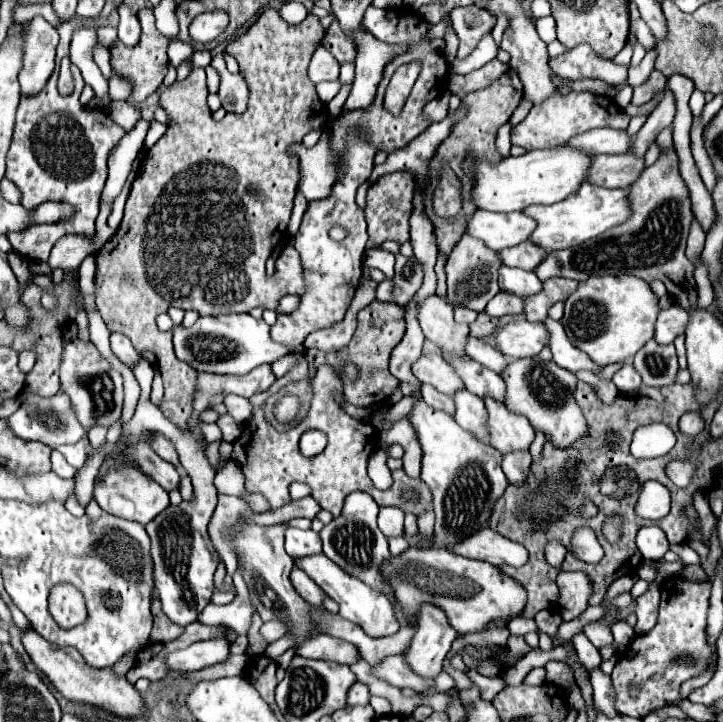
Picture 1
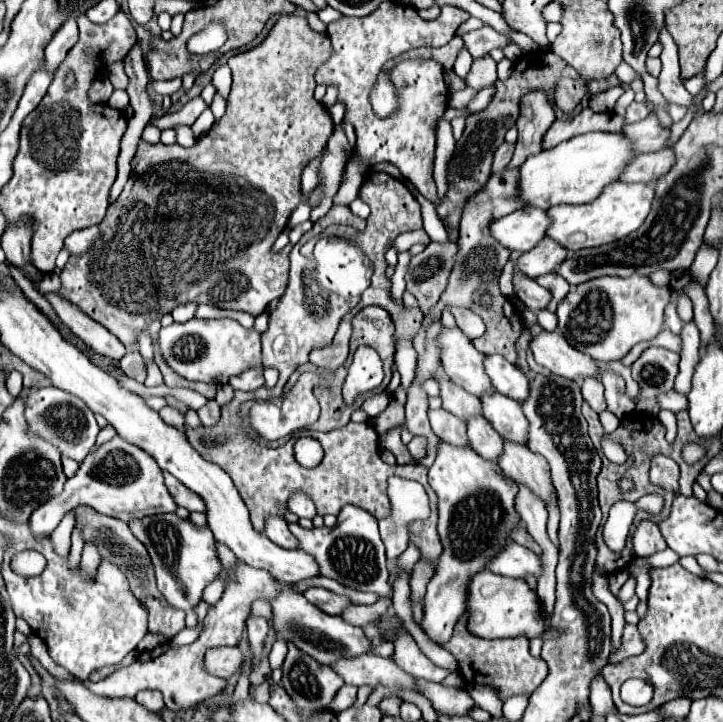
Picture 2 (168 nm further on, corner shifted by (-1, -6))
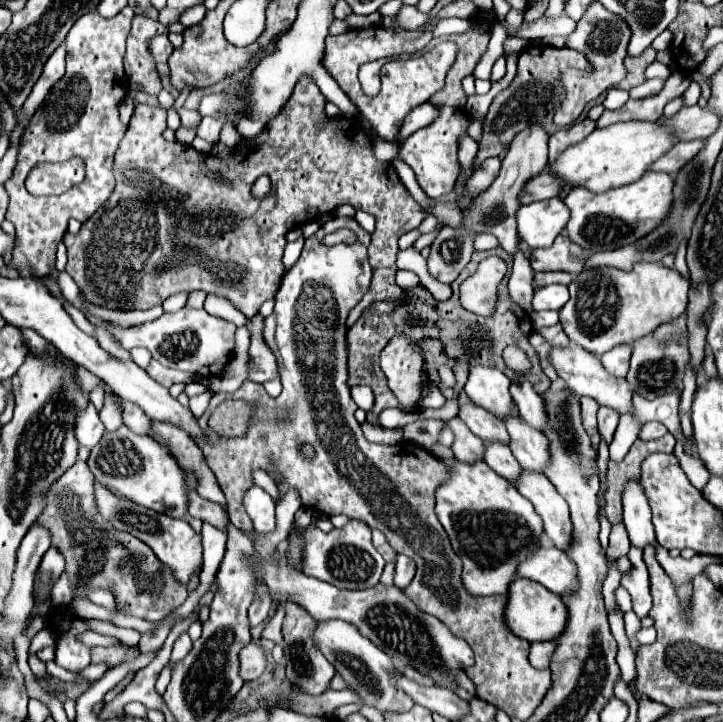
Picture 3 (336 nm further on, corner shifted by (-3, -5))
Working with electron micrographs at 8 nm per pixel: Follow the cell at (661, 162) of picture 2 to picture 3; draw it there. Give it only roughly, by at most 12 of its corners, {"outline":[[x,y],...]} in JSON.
{"outline":[[705,139],[681,141],[651,171],[679,173],[705,145]]}

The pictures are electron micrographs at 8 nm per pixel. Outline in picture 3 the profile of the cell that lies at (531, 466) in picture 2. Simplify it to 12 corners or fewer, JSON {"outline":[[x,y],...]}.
{"outline":[[523,471],[515,487],[533,503],[545,533],[571,547],[567,503],[541,473]]}

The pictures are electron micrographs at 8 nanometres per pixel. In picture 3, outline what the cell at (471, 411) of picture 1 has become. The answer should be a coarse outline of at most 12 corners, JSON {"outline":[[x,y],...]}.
{"outline":[[485,443],[485,463],[515,483],[523,471],[507,445]]}

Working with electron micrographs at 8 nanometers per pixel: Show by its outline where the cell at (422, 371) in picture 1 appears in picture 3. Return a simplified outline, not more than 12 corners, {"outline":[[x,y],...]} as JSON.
{"outline":[[475,403],[459,419],[483,441],[509,443],[505,423]]}

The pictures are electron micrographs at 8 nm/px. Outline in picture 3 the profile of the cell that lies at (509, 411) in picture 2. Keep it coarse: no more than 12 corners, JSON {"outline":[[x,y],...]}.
{"outline":[[507,417],[511,451],[525,471],[551,463],[549,439]]}

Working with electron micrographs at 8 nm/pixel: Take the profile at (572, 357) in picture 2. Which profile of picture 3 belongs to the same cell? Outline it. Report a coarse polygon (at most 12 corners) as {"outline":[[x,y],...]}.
{"outline":[[553,347],[557,375],[577,395],[633,415],[633,391],[583,347]]}

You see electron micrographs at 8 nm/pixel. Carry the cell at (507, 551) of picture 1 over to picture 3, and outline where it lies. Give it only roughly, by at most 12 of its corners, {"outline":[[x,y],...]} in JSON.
{"outline":[[541,547],[517,575],[557,595],[579,589],[575,563],[565,551]]}

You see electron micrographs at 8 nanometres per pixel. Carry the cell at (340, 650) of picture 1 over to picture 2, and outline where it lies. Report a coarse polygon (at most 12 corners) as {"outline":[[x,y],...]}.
{"outline":[[375,654],[339,658],[331,668],[353,686],[403,686],[413,676]]}

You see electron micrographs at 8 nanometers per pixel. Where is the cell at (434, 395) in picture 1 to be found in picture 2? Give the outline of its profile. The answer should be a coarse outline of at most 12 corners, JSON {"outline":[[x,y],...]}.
{"outline":[[439,408],[429,410],[433,432],[455,446],[469,444],[465,422]]}

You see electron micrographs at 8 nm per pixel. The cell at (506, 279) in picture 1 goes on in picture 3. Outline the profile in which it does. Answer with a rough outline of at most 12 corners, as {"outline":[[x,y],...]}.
{"outline":[[565,285],[535,291],[533,309],[559,311],[569,301]]}

